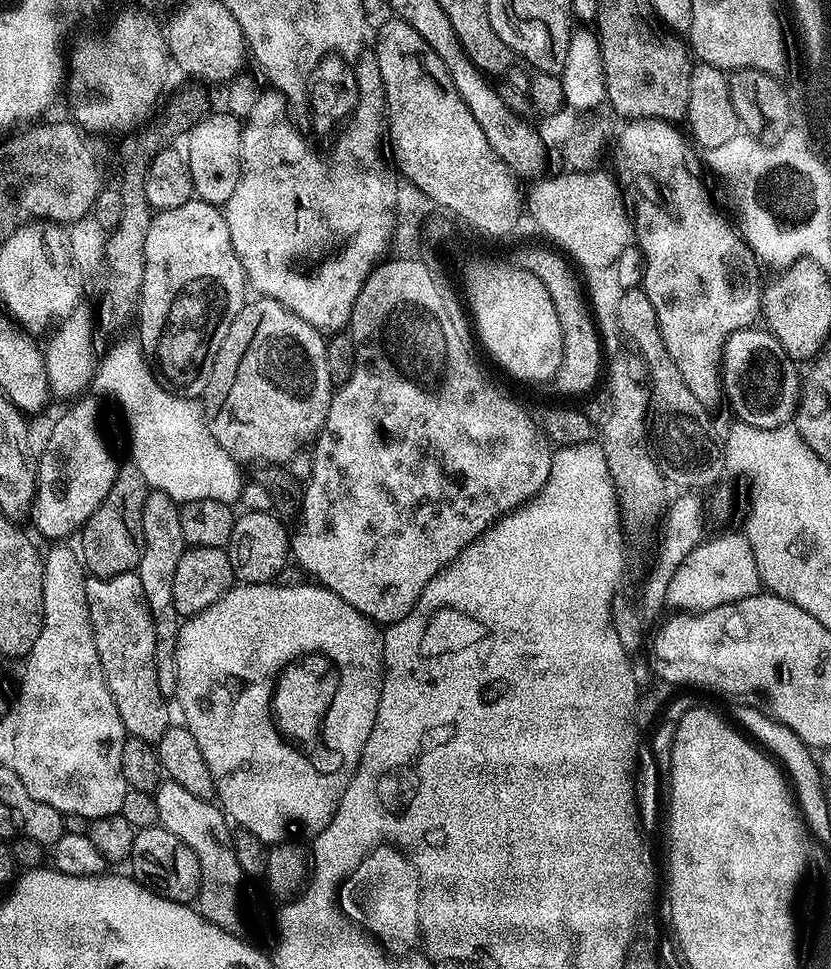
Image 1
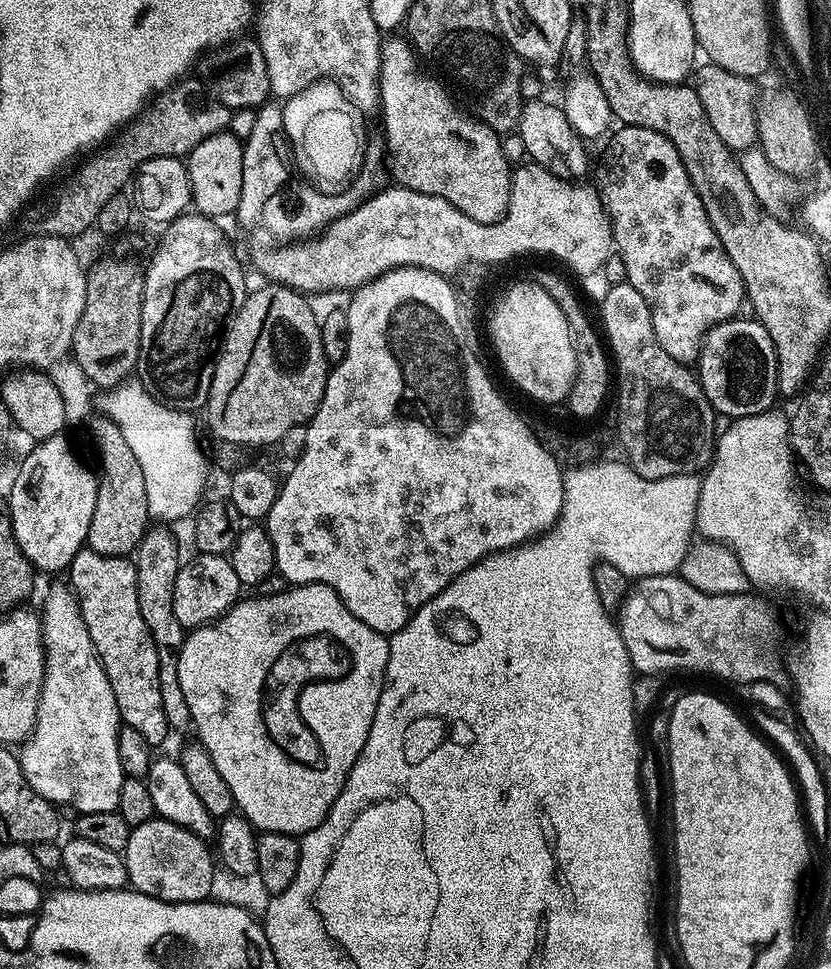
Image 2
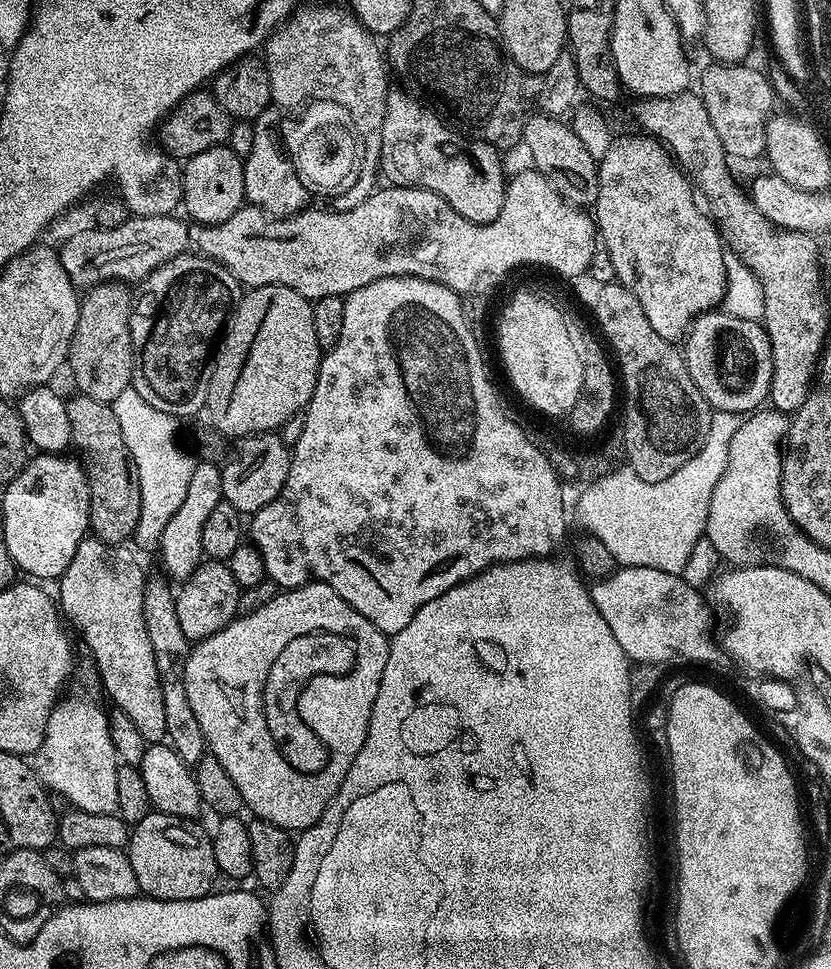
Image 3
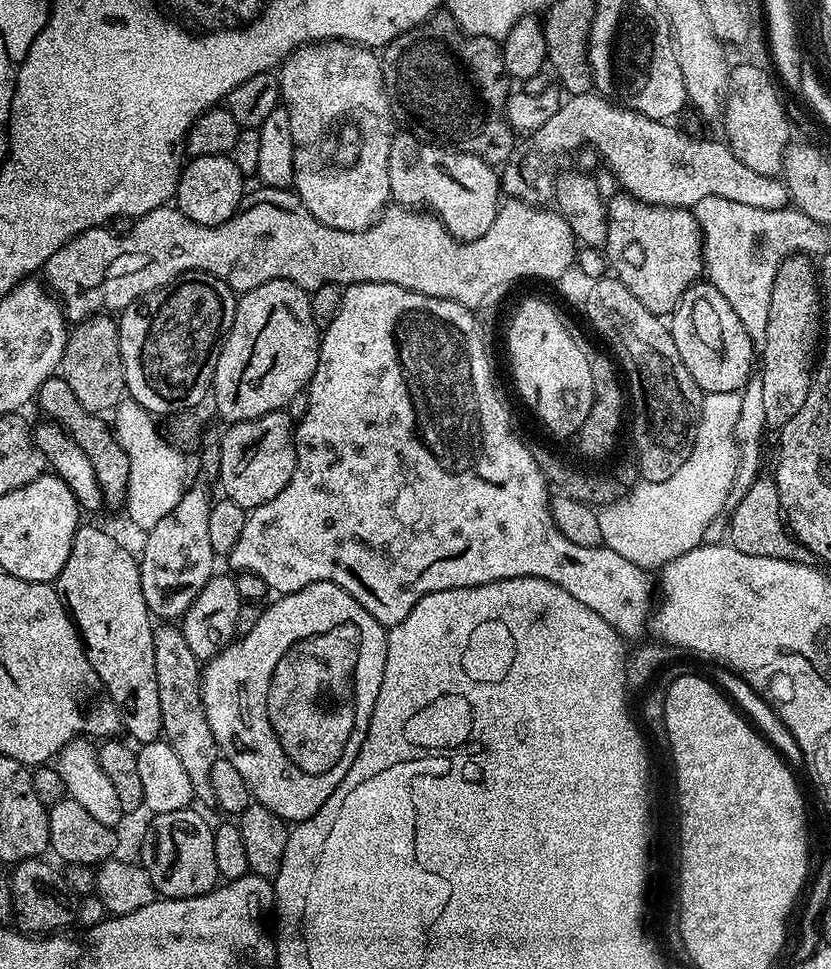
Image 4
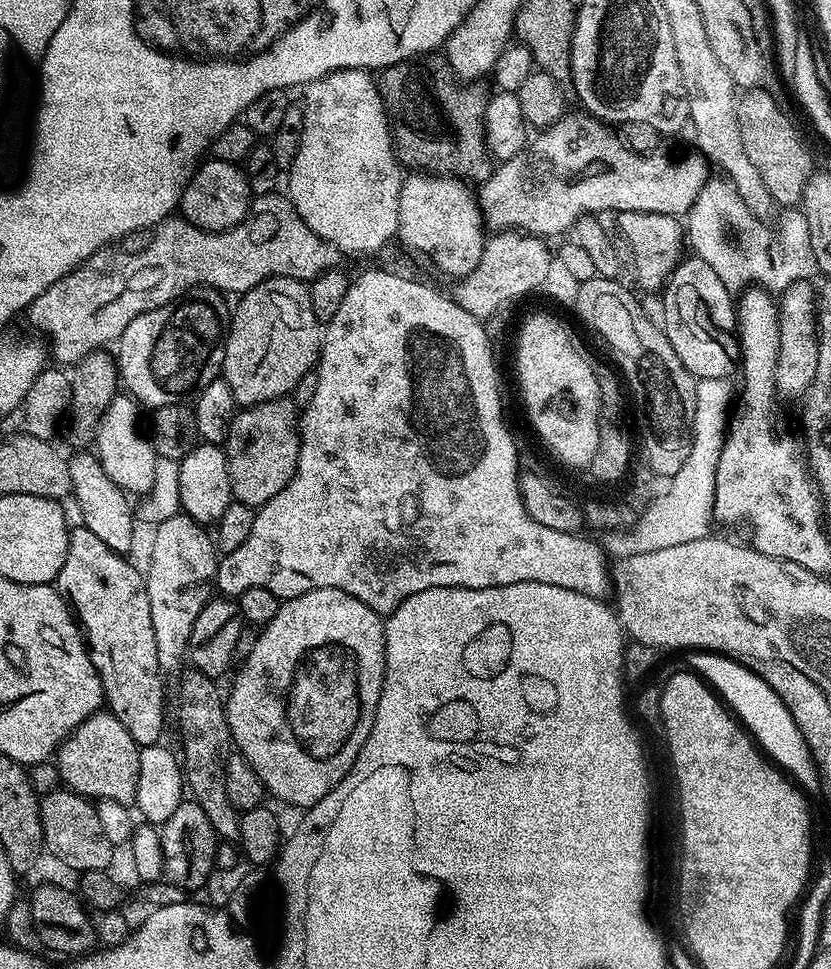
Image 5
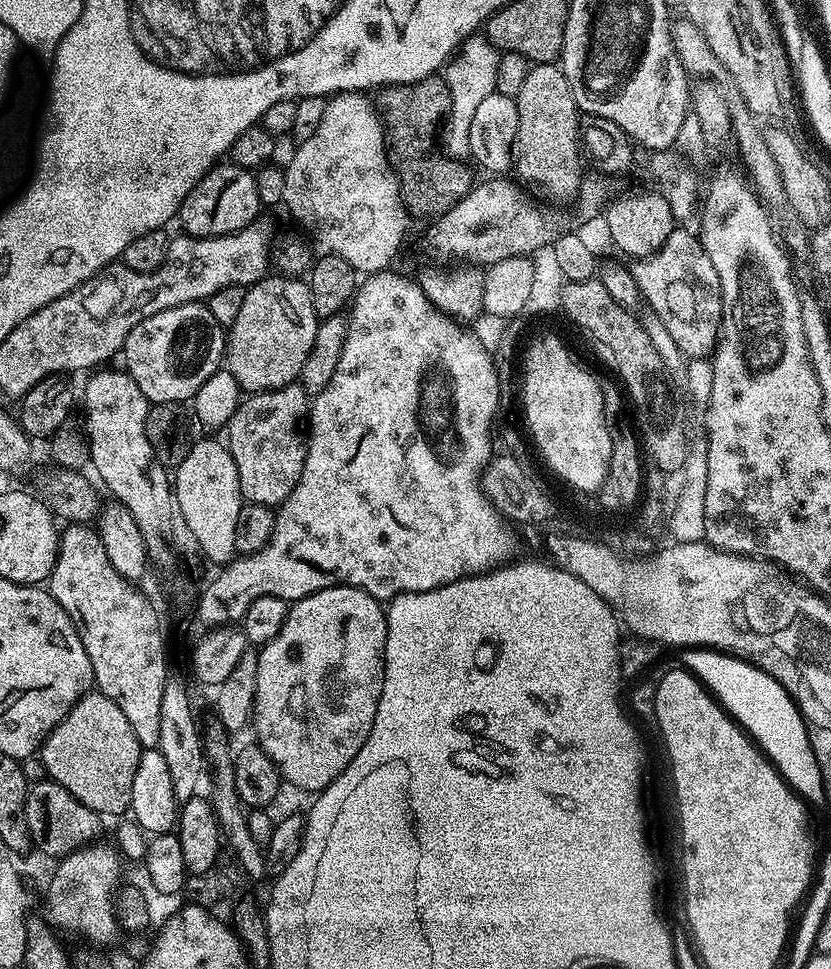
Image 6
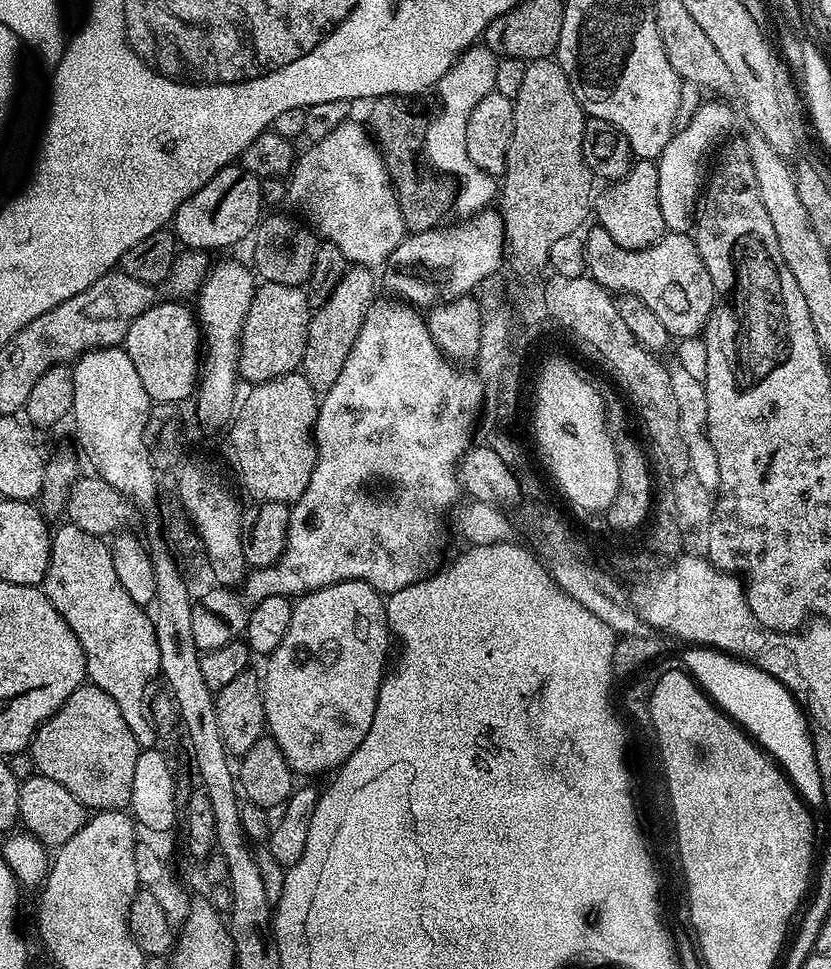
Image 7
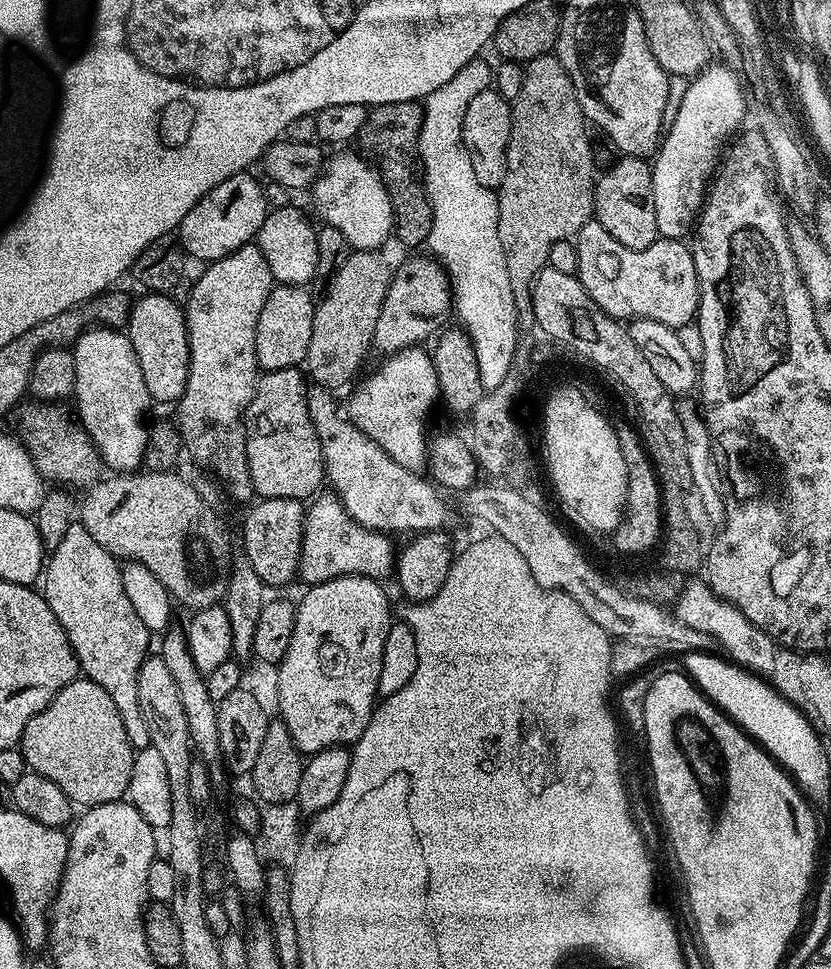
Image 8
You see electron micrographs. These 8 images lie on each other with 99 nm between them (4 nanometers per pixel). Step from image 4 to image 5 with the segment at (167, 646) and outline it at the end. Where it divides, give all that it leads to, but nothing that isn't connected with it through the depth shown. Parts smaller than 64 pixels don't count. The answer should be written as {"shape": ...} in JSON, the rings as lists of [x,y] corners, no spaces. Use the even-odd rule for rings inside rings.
{"shape":[[[185,671],[179,680],[180,685],[176,688],[176,724],[180,727],[179,751],[182,753],[187,791],[191,799],[202,806],[206,818],[210,818],[210,826],[221,841],[239,841],[241,813],[228,800],[224,777],[224,761],[229,751],[227,748],[230,748],[228,719],[224,714],[225,697],[216,689],[217,681],[201,672]]]}

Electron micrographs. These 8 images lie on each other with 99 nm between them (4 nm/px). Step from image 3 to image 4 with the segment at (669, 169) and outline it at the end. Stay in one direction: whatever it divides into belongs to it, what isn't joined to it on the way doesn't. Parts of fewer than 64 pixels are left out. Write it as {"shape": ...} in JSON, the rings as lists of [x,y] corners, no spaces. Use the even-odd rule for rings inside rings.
{"shape":[[[627,194],[613,195],[606,205],[606,257],[615,279],[621,280],[646,310],[667,317],[684,297],[685,290],[697,283],[704,272],[704,235],[700,233],[695,211],[647,204]]]}

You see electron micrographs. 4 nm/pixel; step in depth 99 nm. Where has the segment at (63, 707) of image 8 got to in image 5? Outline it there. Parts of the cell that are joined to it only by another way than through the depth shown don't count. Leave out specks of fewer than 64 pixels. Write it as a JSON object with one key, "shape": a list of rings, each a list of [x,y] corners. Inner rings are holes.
{"shape":[[[101,710],[79,724],[60,743],[54,753],[54,763],[61,781],[79,796],[93,801],[109,800],[129,806],[135,805],[138,794],[138,762],[141,745],[130,738],[126,726],[118,722],[112,712]]]}

